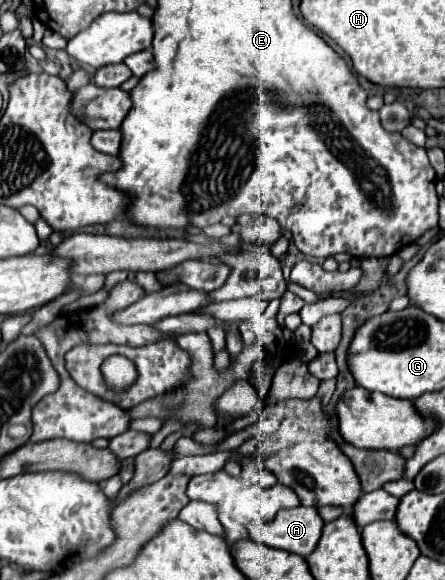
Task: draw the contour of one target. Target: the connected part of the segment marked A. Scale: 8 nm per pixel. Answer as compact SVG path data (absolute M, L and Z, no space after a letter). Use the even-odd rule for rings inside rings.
M290 508L280 510L274 520L248 526L252 538L264 542L266 546L286 550L292 554L306 556L316 548L316 542L322 534L322 518L318 516L316 508Z

